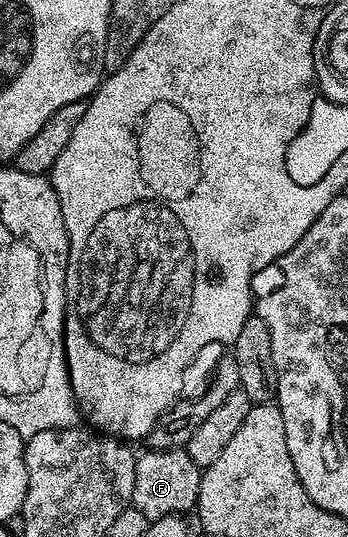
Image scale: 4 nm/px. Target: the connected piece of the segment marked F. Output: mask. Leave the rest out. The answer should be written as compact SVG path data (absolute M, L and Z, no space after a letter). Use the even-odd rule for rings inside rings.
M184 448L153 449L137 457L132 508L142 513L148 521L160 517L185 515L196 506L202 470Z

